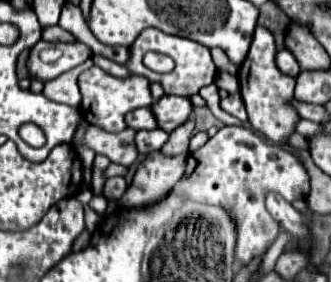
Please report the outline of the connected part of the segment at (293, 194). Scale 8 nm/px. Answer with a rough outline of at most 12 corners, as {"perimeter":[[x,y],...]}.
{"perimeter":[[223,126],[173,190],[229,208],[237,262],[281,232],[265,194],[305,200],[293,154]]}

